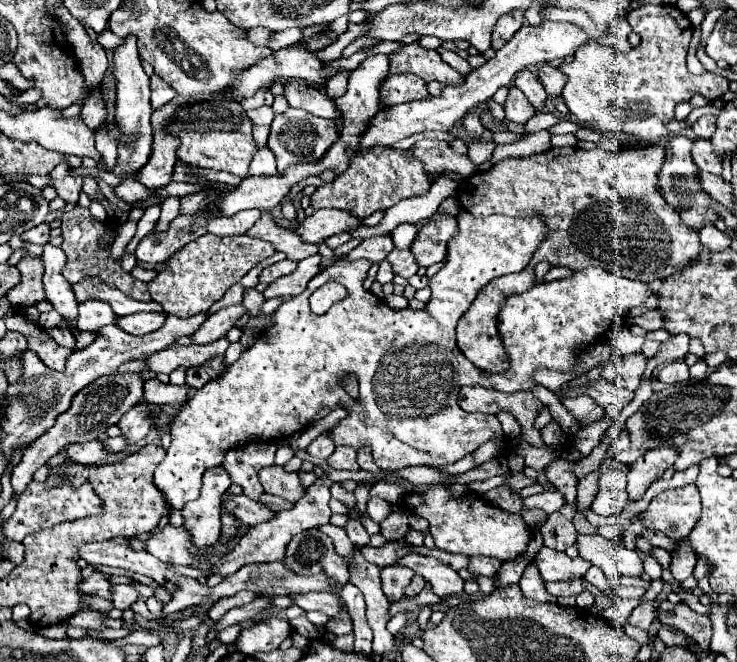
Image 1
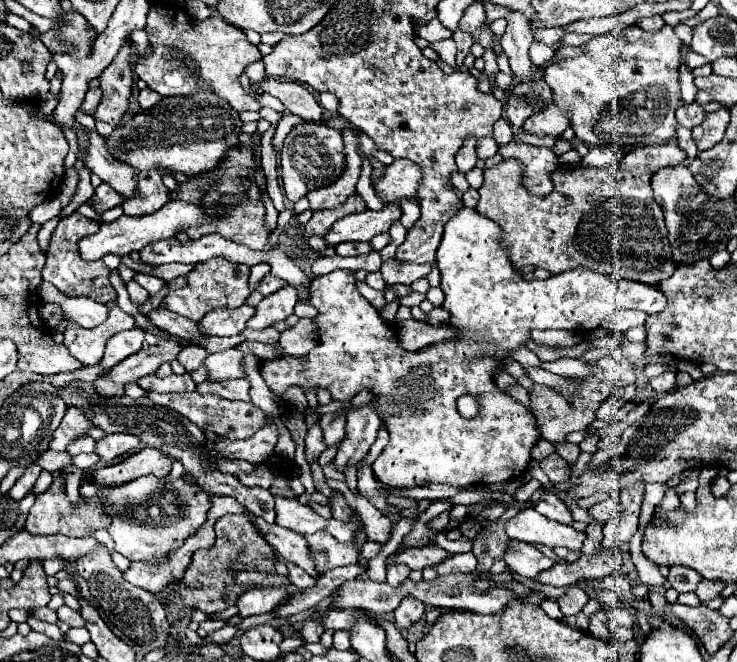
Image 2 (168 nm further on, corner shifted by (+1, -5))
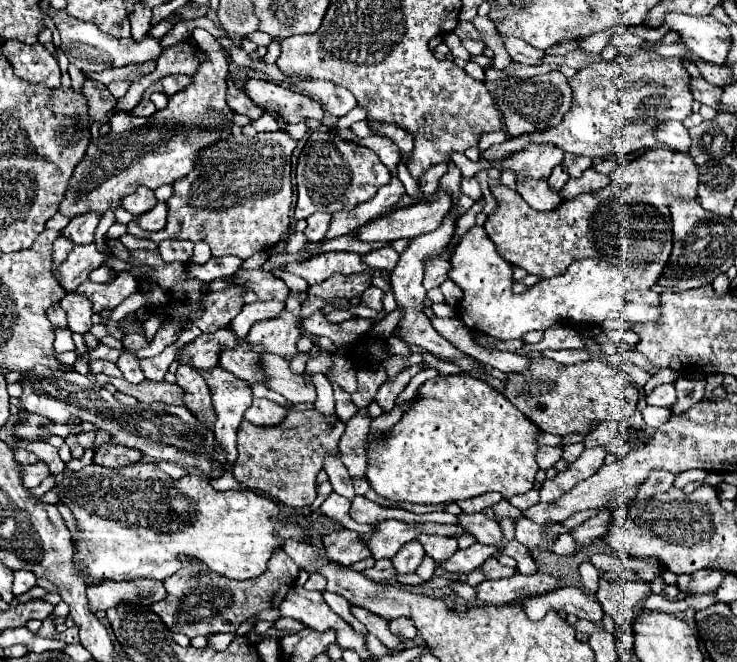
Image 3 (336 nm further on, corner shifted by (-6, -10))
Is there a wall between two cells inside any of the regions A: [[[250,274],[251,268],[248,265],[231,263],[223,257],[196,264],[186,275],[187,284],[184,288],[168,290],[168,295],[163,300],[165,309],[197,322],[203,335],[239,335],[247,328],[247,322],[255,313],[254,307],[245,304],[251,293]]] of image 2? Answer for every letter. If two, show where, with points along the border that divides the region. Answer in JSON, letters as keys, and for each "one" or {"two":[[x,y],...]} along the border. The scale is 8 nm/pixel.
{"A":{"two":[[245,304],[234,308],[228,306],[214,308],[197,322]]}}

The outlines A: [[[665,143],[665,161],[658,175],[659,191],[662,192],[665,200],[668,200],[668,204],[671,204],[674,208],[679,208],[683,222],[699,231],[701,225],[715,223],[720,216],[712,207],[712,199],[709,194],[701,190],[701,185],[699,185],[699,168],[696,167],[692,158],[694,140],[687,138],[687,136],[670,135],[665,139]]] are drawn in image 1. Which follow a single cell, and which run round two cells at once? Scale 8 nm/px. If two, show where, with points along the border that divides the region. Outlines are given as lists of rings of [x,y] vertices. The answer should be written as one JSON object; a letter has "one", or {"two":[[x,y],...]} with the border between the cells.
{"A":"one"}

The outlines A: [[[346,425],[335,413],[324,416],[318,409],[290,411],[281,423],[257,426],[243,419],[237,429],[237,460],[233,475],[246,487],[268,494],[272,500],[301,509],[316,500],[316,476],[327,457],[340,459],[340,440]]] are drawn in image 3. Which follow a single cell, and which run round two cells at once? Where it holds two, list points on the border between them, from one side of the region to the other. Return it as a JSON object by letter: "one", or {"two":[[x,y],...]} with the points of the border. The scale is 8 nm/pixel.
{"A":"one"}

